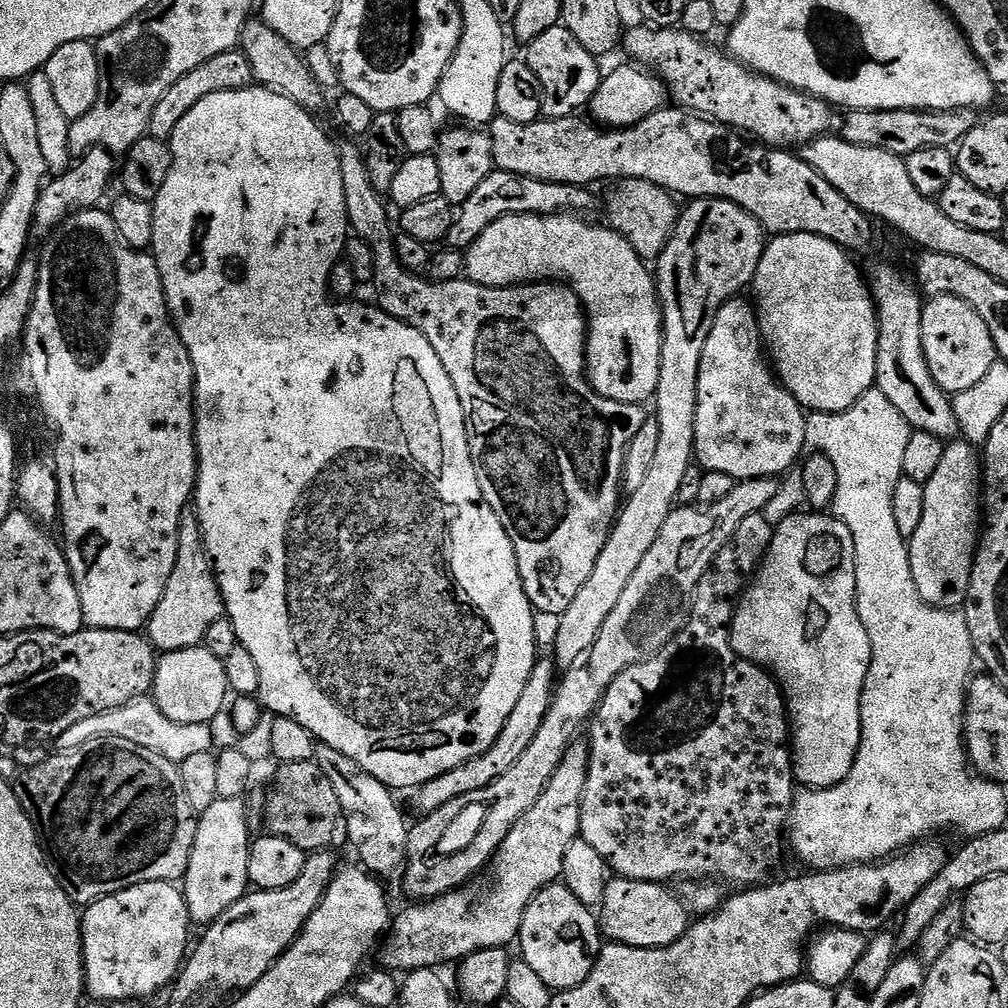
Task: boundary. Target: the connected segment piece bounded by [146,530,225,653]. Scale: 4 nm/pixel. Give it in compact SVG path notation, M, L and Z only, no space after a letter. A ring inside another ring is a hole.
M183 531L180 535L180 554L176 558L176 568L170 574L166 582L166 590L149 618L146 625L146 635L152 641L153 648L161 653L177 652L183 648L194 648L205 643L204 635L211 624L216 624L225 615L224 599L220 593L220 587L216 581L216 573L210 567L210 561L202 547L202 538L199 533Z

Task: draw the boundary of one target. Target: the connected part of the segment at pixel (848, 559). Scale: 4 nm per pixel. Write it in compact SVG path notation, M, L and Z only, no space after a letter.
M816 510L805 511L805 516L788 516L781 524L775 525L768 553L756 570L747 588L744 589L732 613L732 648L744 660L758 664L770 670L780 691L784 693L784 703L788 710L790 725L790 751L792 754L792 775L797 785L804 788L829 788L846 778L856 761L858 746L862 738L862 690L866 686L866 674L870 674L872 661L872 643L870 634L866 634L866 626L862 626L862 618L856 605L856 559L854 558L854 538L848 527L835 515L821 514Z

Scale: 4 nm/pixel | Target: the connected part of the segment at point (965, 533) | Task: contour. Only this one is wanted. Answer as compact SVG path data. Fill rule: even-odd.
M960 438L955 442L949 443L942 454L942 462L938 465L938 470L934 470L934 474L922 485L924 492L924 505L920 508L920 521L916 524L916 529L913 530L912 536L907 541L908 557L910 558L910 570L914 574L914 586L918 586L918 594L930 606L935 608L951 608L960 610L964 607L964 601L968 598L970 590L970 574L972 567L976 561L976 546L980 543L980 534L982 531L982 456L978 451L977 445L968 443L967 440Z

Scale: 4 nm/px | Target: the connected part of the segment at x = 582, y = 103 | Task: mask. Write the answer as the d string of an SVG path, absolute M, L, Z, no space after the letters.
M563 26L546 30L546 34L534 38L527 45L526 52L526 63L534 70L540 83L540 111L545 117L562 119L564 116L575 116L580 112L579 108L587 109L591 105L602 79L602 71L596 65L599 64L597 57L587 53L570 30Z

